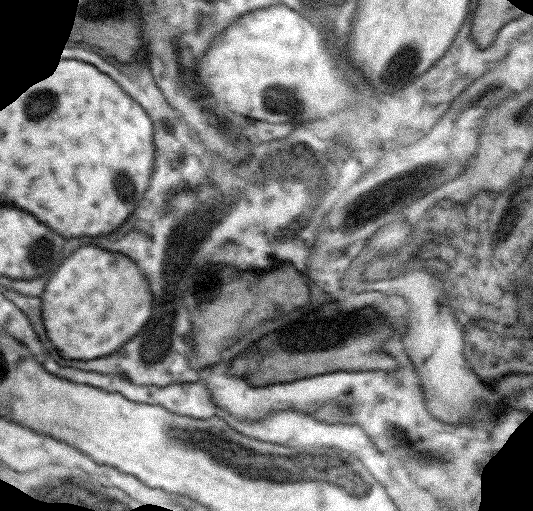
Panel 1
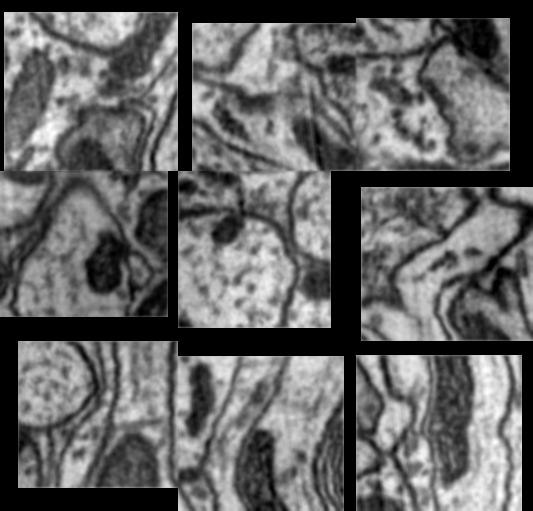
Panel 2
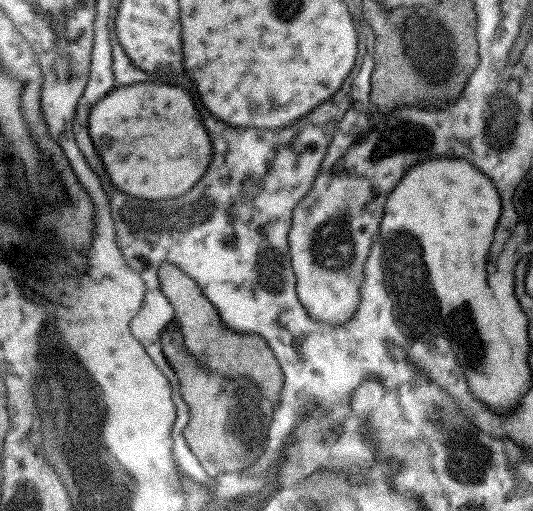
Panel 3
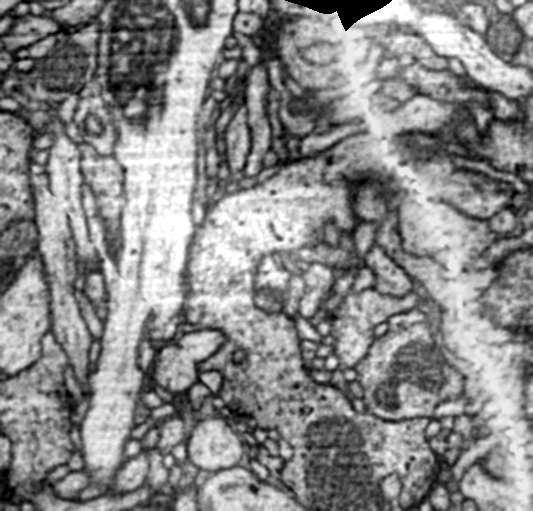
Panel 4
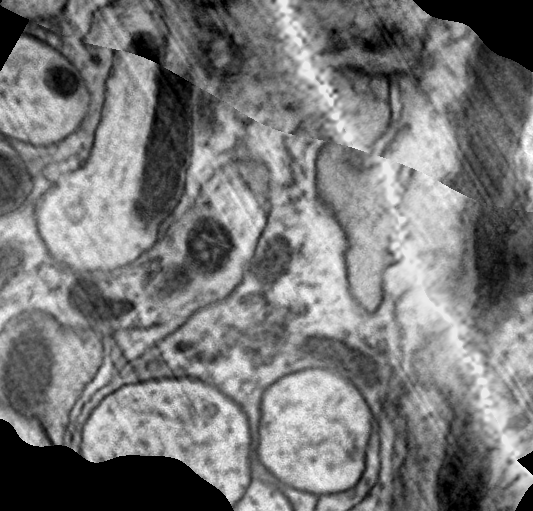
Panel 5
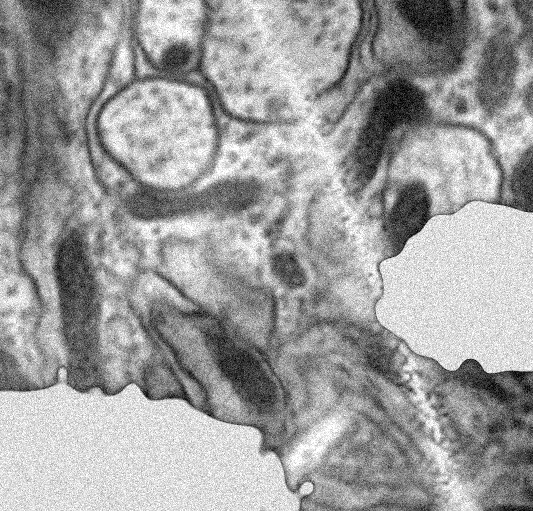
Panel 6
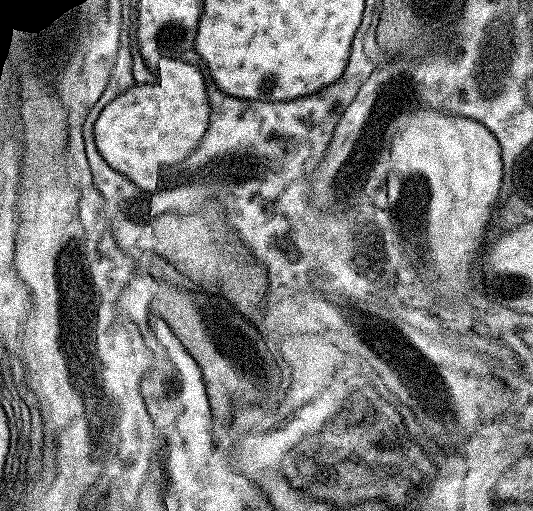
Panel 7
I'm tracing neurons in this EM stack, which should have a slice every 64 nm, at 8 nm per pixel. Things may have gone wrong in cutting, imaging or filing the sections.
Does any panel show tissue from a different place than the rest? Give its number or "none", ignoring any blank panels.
4

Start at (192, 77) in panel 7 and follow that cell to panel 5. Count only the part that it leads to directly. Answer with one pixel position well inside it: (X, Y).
(313, 428)

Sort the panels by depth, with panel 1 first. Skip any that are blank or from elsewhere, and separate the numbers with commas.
1, 2, 7, 6, 3, 5

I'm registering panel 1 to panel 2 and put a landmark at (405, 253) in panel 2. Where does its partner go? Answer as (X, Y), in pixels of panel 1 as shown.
(459, 281)

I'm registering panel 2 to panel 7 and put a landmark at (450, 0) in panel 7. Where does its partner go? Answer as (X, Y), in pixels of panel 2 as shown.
(67, 152)

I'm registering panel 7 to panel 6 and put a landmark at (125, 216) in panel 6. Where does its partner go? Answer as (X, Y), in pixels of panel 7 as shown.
(122, 223)

